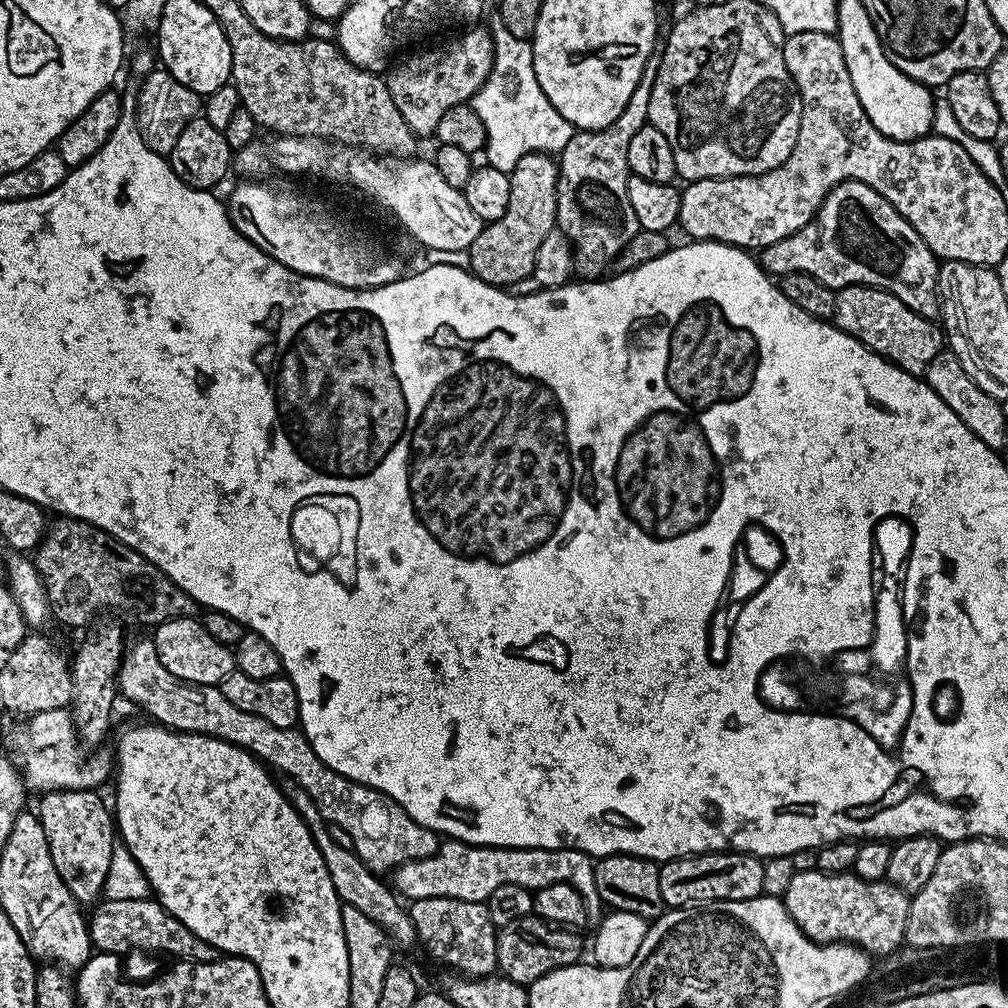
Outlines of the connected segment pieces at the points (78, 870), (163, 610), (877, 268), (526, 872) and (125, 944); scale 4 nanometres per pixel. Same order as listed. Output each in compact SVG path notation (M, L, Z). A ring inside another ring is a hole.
M48 791L39 797L40 808L38 807L38 815L42 822L42 830L46 830L46 842L50 846L50 858L54 858L54 870L58 870L58 878L62 878L62 882L66 882L66 890L70 890L70 894L74 894L74 898L82 906L92 906L104 896L104 883L106 882L106 874L110 874L110 862L112 861L112 852L118 847L118 832L114 827L114 816L106 805L100 801L99 791Z
M56 518L34 549L34 563L48 595L51 615L72 628L87 629L99 612L117 612L136 624L155 626L183 616L195 617L198 605L158 566L85 520Z
M847 180L831 188L812 220L794 234L763 248L758 263L773 277L801 272L837 290L851 284L868 284L894 294L907 308L928 320L941 315L936 286L938 257L878 190L860 180Z
M448 838L432 856L408 860L395 869L394 888L408 902L422 898L458 898L466 902L487 902L494 890L507 884L535 890L542 886L554 886L554 882L566 882L582 894L582 902L586 902L589 917L596 918L601 915L602 901L598 886L594 886L593 863L593 857L586 852L579 852L577 848L492 848L489 844L467 844L464 840Z
M104 898L91 909L91 912L88 920L88 937L92 939L92 947L96 952L125 954L124 952L141 948L144 952L173 952L176 958L187 958L194 962L210 962L217 959L217 950L210 946L210 942L202 942L198 934L182 926L182 922L178 922L178 918L167 912L155 898L147 900Z

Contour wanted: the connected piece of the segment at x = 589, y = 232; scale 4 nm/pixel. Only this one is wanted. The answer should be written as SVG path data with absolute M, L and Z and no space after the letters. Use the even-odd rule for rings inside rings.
M654 51L642 70L642 78L622 114L610 126L605 128L593 128L591 130L573 131L570 142L558 153L560 173L558 174L558 186L556 187L556 228L566 234L566 238L572 244L574 253L574 272L577 277L585 281L594 280L605 275L610 265L623 250L627 243L641 230L638 222L638 214L630 206L630 198L626 194L628 185L628 151L630 150L630 138L642 130L642 126L648 123L648 107L650 106L650 90L654 86L654 78L660 69L660 52Z

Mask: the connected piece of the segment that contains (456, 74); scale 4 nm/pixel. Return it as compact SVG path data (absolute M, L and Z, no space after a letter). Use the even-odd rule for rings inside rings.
M480 26L465 27L461 36L446 41L441 48L424 48L406 57L401 64L391 65L392 73L386 76L388 89L406 124L417 137L433 135L446 110L471 101L486 82L494 62L494 42L487 27L476 27Z

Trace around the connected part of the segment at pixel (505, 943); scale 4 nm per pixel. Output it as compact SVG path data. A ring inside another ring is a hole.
M531 914L502 926L496 933L496 967L499 975L525 986L545 976L551 968L575 964L581 959L580 940L571 928L548 924Z

